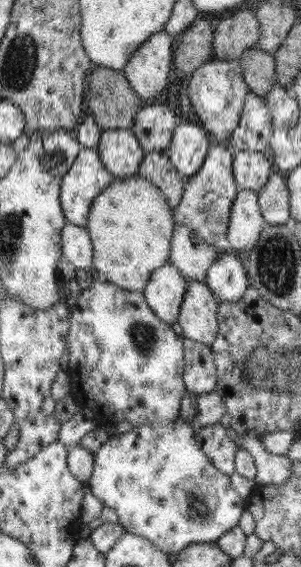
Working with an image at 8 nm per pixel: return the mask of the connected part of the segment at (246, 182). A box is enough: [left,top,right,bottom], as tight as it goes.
[232,150,274,192]

